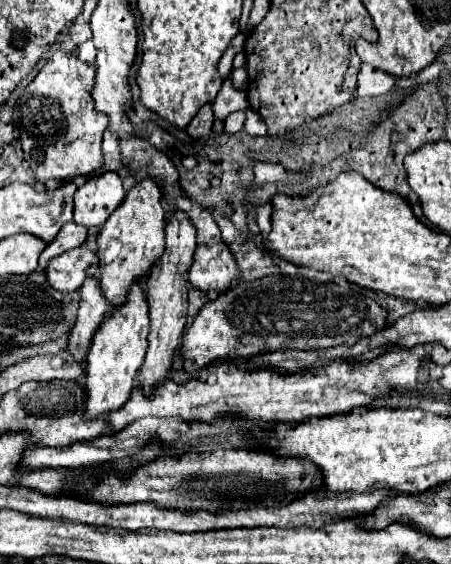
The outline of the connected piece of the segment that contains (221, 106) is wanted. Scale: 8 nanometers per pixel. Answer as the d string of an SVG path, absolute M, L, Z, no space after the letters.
M229 76L223 80L223 86L221 86L221 92L217 94L215 102L213 102L213 112L215 112L215 118L221 118L225 120L231 112L237 112L237 110L245 110L249 104L247 104L247 98L245 98L245 92L239 92L231 86L229 82Z

